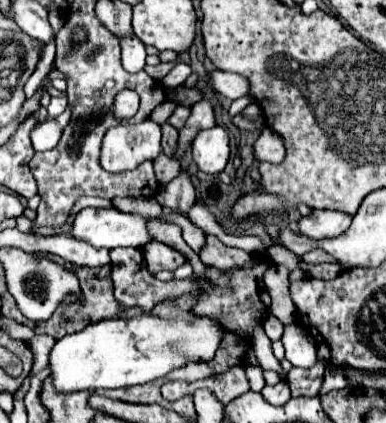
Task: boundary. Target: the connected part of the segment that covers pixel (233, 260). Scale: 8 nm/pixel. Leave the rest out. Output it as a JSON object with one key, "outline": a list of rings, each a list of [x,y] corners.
{"outline":[[[206,234],[206,244],[200,248],[198,252],[202,264],[206,268],[216,266],[220,270],[228,270],[234,266],[242,266],[242,264],[250,264],[250,254],[238,248],[230,248],[224,246],[216,236]]]}

